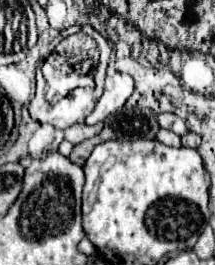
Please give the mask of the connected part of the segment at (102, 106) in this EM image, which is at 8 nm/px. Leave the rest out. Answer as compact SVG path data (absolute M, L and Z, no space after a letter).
M120 72L108 74L104 94L98 100L94 112L86 118L86 124L90 124L90 126L98 124L112 112L120 110L126 104L126 100L132 96L132 92L134 92L134 80L128 74L120 74Z

